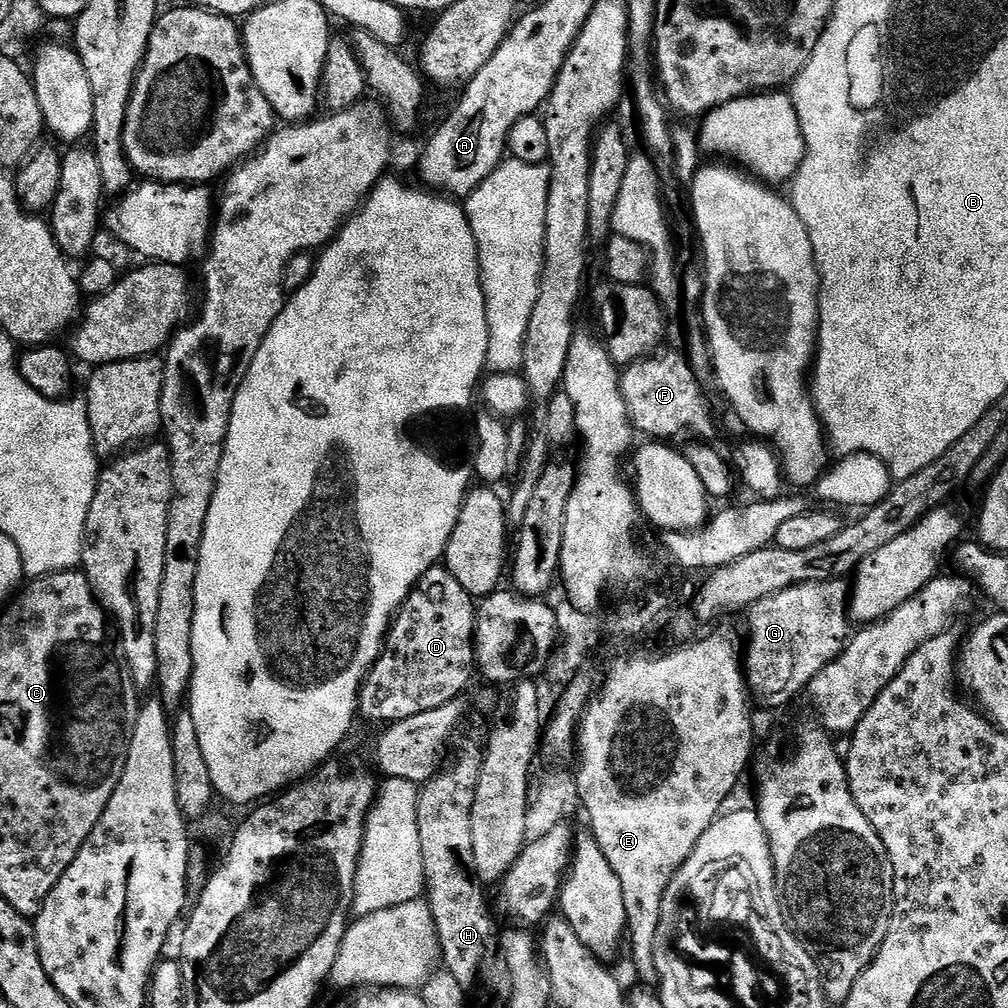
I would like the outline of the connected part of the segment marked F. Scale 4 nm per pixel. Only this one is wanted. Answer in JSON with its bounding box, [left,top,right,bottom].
[620,351,716,442]

